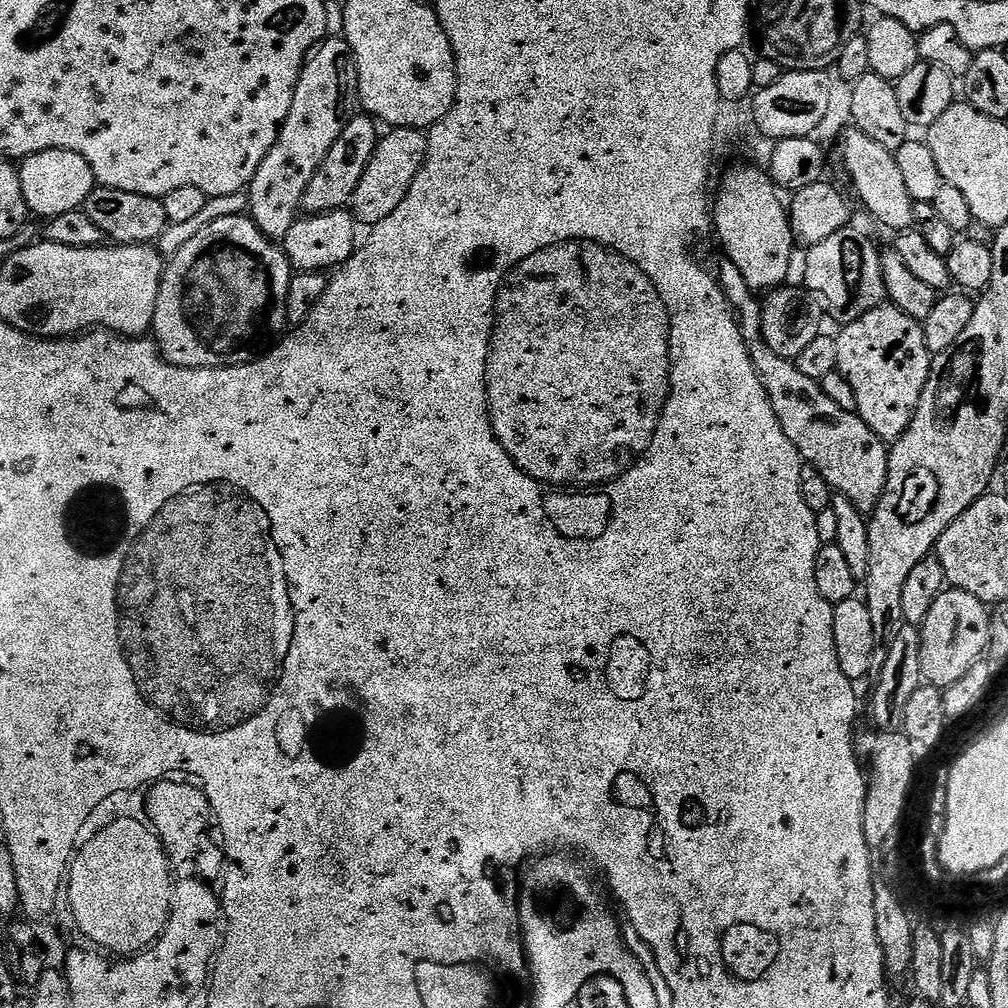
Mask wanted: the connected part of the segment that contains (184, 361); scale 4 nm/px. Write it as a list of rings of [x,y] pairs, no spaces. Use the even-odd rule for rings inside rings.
[[[251,215],[244,216],[220,216],[217,220],[209,222],[205,228],[197,227],[192,237],[173,254],[172,260],[167,261],[164,269],[164,277],[158,290],[158,302],[154,306],[154,318],[150,329],[151,335],[160,348],[160,353],[174,366],[179,368],[233,368],[239,364],[248,364],[269,351],[277,343],[278,338],[285,335],[288,323],[288,295],[290,294],[290,282],[294,275],[292,263],[288,260],[283,247],[279,243],[267,240],[258,230],[258,226],[252,221]]]

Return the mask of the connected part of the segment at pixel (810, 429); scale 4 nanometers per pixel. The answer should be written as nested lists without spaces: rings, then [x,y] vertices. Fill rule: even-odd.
[[[727,258],[721,259],[718,271],[720,289],[726,294],[736,320],[740,324],[740,333],[746,342],[746,350],[754,362],[754,370],[770,398],[770,406],[774,406],[774,414],[778,422],[782,422],[782,430],[786,430],[786,438],[794,442],[801,461],[805,465],[818,470],[822,478],[832,487],[833,493],[845,496],[861,512],[868,514],[882,498],[882,490],[886,486],[888,473],[889,445],[855,412],[842,410],[820,389],[819,380],[806,378],[802,370],[798,370],[795,362],[774,354],[762,334],[762,300],[757,289],[746,282],[742,270],[734,266]]]

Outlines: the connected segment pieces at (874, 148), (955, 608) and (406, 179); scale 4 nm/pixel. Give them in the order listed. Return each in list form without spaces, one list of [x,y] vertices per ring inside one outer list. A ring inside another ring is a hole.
[[[848,126],[840,136],[840,156],[844,159],[844,168],[852,175],[852,184],[856,187],[861,202],[868,207],[869,214],[882,227],[889,228],[892,234],[909,231],[914,225],[914,202],[910,198],[910,190],[906,190],[896,153],[874,142],[874,138],[862,134],[862,130]]]
[[[945,587],[944,592],[934,598],[930,614],[926,614],[918,627],[922,638],[923,683],[941,690],[954,686],[958,678],[963,678],[970,671],[970,666],[981,663],[992,643],[992,612],[989,605],[974,598],[974,594],[966,594],[966,590],[961,588]]]
[[[392,128],[381,135],[350,205],[352,215],[361,225],[382,222],[382,218],[390,218],[398,210],[402,198],[406,198],[406,190],[410,190],[418,170],[422,170],[427,153],[428,138],[419,128]]]

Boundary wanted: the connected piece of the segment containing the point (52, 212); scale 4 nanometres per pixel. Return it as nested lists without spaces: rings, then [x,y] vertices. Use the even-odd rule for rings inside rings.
[[[42,150],[27,156],[19,165],[19,170],[22,195],[33,217],[51,218],[58,214],[70,214],[70,210],[81,210],[86,198],[90,198],[92,191],[98,187],[90,162],[86,162],[82,154],[74,154],[74,150]]]

